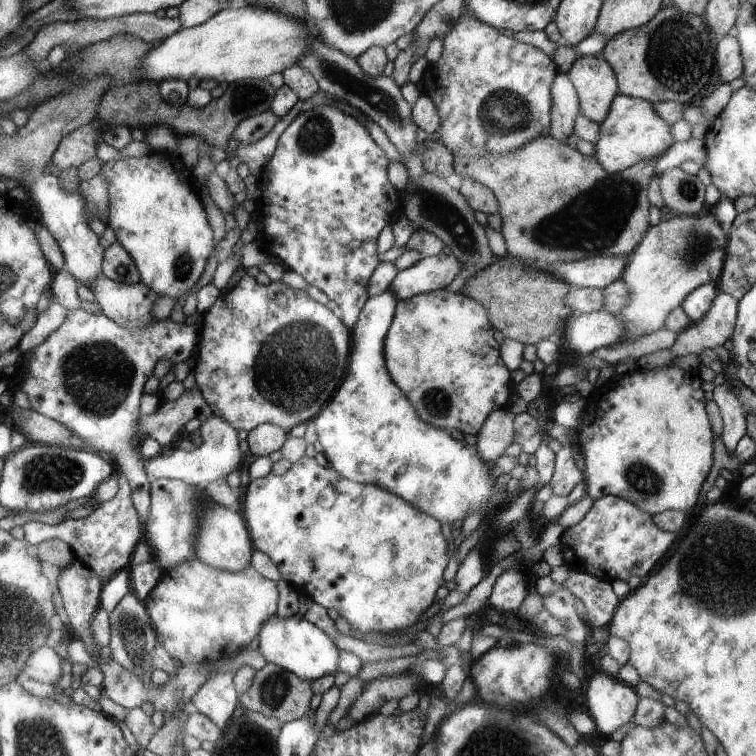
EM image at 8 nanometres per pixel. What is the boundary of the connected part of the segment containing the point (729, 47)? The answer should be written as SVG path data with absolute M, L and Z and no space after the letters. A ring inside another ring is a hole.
M734 34L726 35L716 42L717 73L723 83L730 83L743 76L743 59Z

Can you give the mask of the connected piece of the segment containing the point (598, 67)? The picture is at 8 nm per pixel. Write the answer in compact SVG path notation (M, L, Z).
M600 56L579 57L568 70L568 79L574 84L578 99L580 113L594 123L600 125L608 112L615 97L619 95L618 78L608 62Z

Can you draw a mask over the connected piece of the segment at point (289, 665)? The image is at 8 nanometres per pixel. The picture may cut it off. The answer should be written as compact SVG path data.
M274 616L265 623L257 638L260 641L258 650L268 663L294 673L301 680L312 682L339 672L338 660L341 650L337 648L330 634L306 622L306 618L291 617L279 620Z

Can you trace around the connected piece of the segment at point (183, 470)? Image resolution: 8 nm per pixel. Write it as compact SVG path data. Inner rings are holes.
M213 415L199 427L202 444L192 450L174 453L165 449L159 455L147 459L145 471L152 479L179 479L187 484L205 488L219 478L227 478L233 470L240 470L244 455L240 452L240 440L236 431L224 418Z

